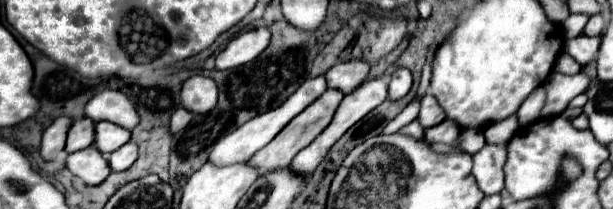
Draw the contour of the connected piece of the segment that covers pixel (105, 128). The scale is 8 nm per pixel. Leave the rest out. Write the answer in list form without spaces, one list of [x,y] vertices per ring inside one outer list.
[[[98,122],[96,124],[96,148],[104,154],[110,154],[118,150],[122,144],[130,140],[130,132],[126,128],[120,128],[118,124],[112,122]]]

